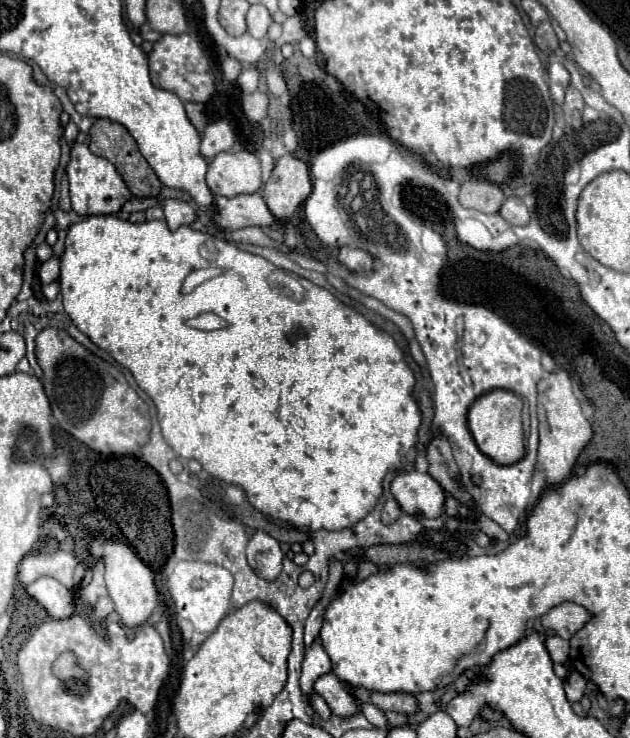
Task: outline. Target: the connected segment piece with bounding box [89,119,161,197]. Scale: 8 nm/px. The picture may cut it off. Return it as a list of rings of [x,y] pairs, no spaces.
[[[97,119],[93,123],[91,131],[89,131],[89,139],[91,139],[91,143],[89,143],[91,153],[109,159],[115,165],[115,169],[119,171],[119,175],[123,177],[123,181],[129,187],[129,191],[135,197],[157,197],[159,195],[161,181],[157,179],[157,175],[153,173],[153,169],[149,167],[149,163],[143,159],[143,155],[137,149],[135,139],[129,135],[129,131],[123,125],[113,123],[109,119]]]

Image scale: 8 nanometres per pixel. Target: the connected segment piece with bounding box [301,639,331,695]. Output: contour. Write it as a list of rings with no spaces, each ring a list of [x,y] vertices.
[[[319,639],[311,643],[309,649],[305,649],[305,659],[301,665],[301,689],[305,695],[311,695],[313,683],[331,671],[331,661],[327,659],[327,653],[323,651]]]

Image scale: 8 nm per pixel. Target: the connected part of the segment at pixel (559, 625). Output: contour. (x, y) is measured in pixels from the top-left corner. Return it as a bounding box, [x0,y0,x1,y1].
[541,601,591,639]

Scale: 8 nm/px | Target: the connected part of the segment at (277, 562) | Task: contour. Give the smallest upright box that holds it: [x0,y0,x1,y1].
[247,531,284,581]

